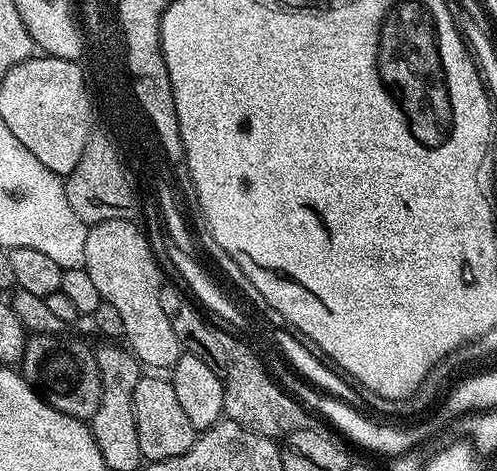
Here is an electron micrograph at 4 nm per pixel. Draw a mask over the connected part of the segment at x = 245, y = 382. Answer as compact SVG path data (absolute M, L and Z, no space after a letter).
M227 338L222 343L222 351L227 358L223 384L224 415L230 421L241 424L249 432L276 440L282 440L293 432L316 429L316 419L307 407L287 394L269 373L264 359L250 346L240 342L235 338Z

